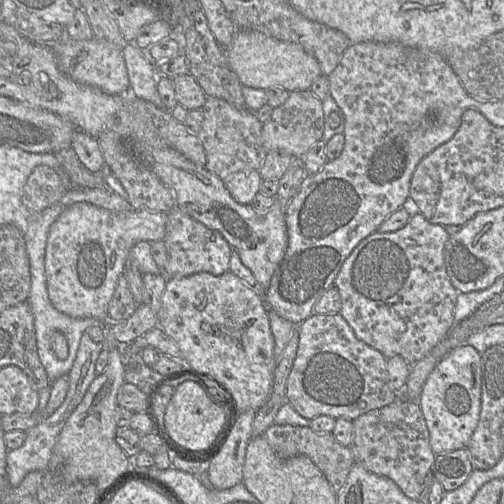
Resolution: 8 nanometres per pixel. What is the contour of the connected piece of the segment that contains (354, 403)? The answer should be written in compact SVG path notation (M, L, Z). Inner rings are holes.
M313 313L307 319L305 319L298 326L299 331L299 342L296 352L296 357L294 359L292 369L288 376L286 392L287 401L294 407L294 409L304 418L314 419L315 417L327 415L334 419L346 418L349 420L355 420L356 418L364 415L372 410L383 408L398 399L400 392L394 392L389 386L389 375L387 372L387 358L385 358L379 351L371 348L363 341L356 338L353 333L352 328L346 322L346 320L341 316L340 313L336 314L316 314Z

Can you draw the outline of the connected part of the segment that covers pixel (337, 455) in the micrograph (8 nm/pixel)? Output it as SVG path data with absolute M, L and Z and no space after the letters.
M272 424L262 436L280 458L290 458L297 455L309 457L325 475L336 494L343 488L348 474L354 465L351 448L341 445L335 439L332 432L319 434L314 432L310 426Z

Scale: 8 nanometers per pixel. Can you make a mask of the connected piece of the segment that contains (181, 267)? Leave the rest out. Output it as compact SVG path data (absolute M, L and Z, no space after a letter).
M177 207L167 213L166 232L162 240L168 253L167 263L162 270L167 280L200 272L218 276L229 271L230 244L218 231L209 229Z

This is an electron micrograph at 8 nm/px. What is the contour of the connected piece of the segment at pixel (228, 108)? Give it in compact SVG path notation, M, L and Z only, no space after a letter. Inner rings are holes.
M208 96L201 108L204 120L197 134L206 153L205 168L224 180L239 171L259 171L267 150L262 145L263 124L250 110L239 110L227 101Z

